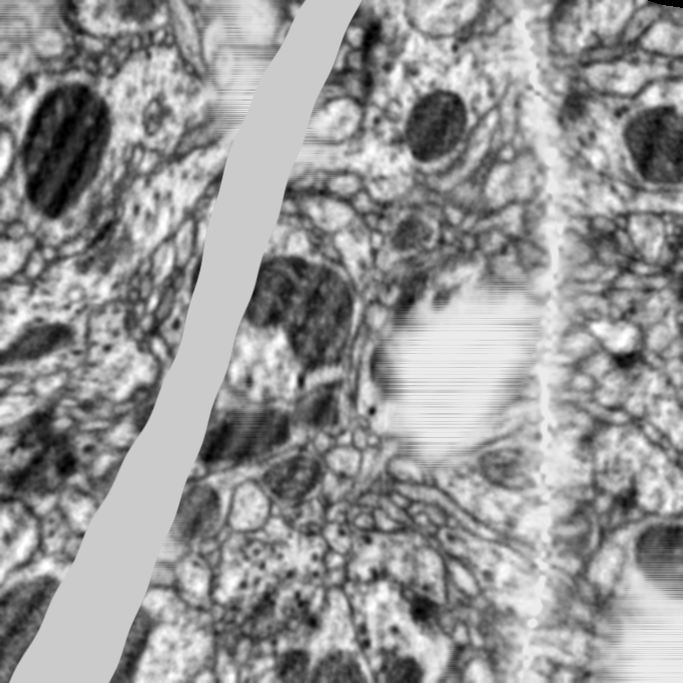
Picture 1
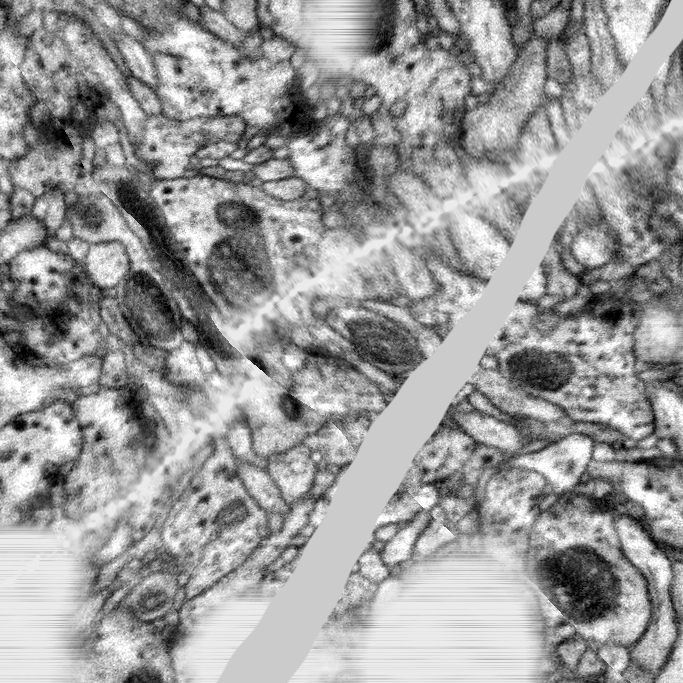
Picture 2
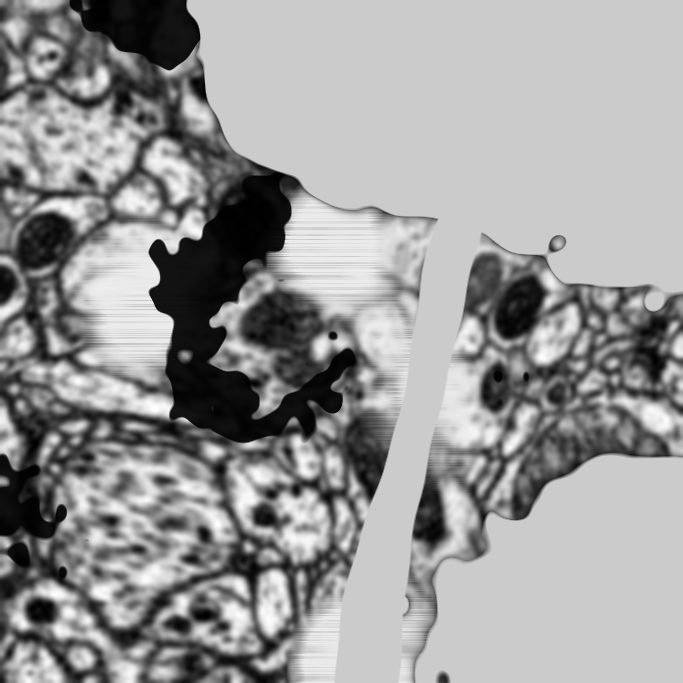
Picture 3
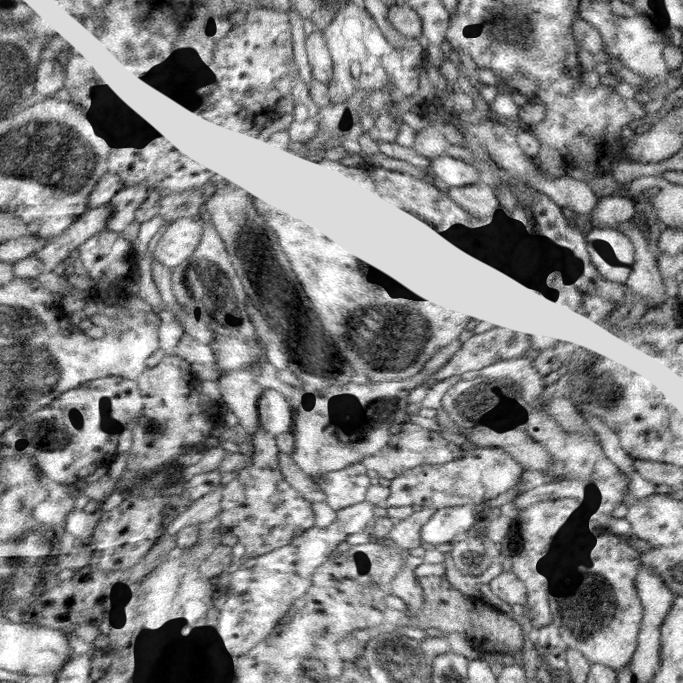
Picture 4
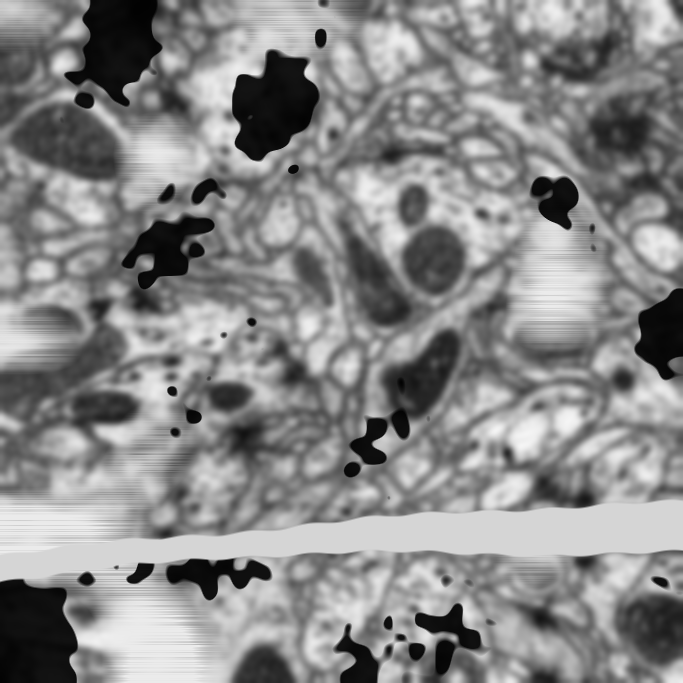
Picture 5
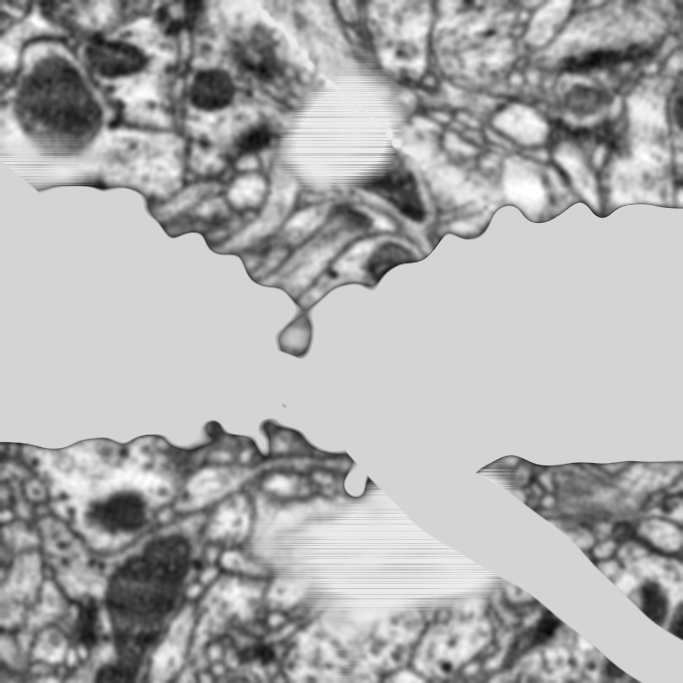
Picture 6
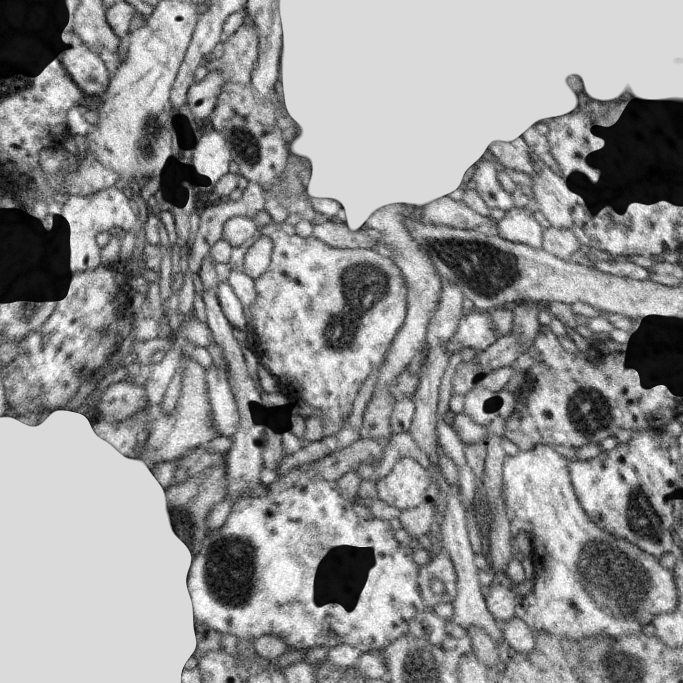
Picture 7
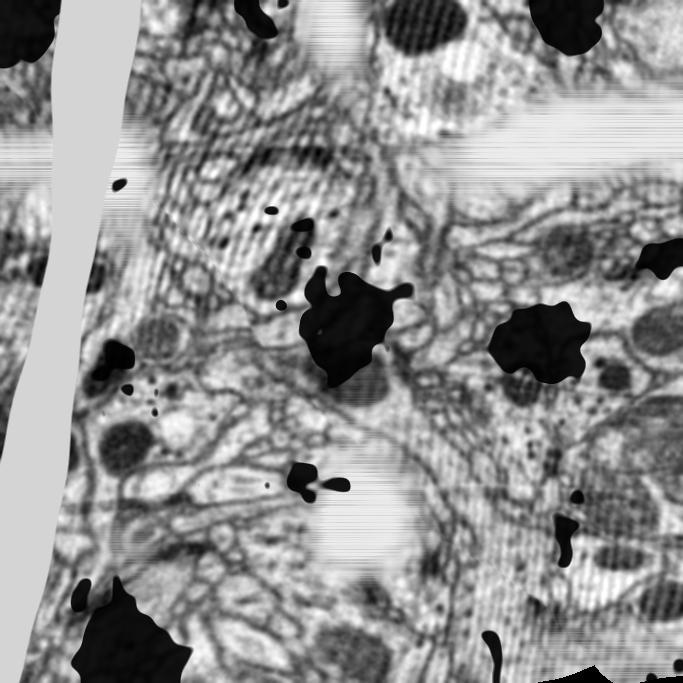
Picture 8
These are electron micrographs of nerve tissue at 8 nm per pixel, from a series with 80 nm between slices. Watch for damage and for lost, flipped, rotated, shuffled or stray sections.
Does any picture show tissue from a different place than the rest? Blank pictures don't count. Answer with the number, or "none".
3

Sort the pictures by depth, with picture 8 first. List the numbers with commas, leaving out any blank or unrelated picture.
8, 7, 6, 5, 4, 2, 1

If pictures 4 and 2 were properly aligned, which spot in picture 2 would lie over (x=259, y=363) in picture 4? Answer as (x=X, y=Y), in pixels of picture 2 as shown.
(x=191, y=370)

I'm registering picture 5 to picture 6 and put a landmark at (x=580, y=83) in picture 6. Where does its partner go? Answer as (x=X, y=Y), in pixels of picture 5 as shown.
(x=533, y=589)

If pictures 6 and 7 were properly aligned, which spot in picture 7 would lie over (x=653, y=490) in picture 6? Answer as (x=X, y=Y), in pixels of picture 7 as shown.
(x=134, y=63)

